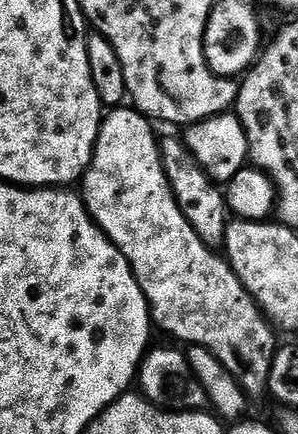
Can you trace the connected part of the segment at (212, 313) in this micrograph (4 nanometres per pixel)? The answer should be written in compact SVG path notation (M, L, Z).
M116 106L104 114L91 165L82 177L81 198L87 205L87 212L129 261L147 298L152 324L158 330L160 327L161 330L184 339L187 345L204 347L213 352L248 396L266 396L267 378L277 350L276 328L263 314L262 307L247 292L231 264L220 252L219 255L215 252L218 250L212 244L205 242L195 232L193 225L179 208L179 202L171 192L171 182L167 180L163 168L161 143L158 138L155 140L152 120L141 111L123 106Z

